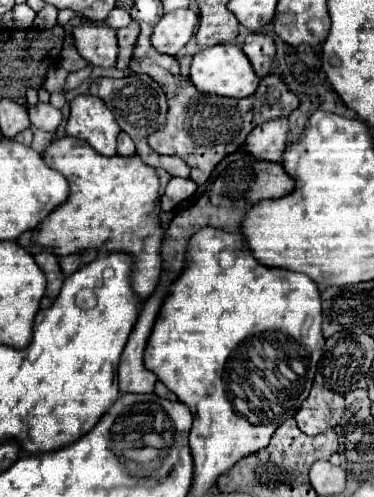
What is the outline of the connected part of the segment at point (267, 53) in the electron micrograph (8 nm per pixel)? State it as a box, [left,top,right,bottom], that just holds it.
[243,34,275,76]

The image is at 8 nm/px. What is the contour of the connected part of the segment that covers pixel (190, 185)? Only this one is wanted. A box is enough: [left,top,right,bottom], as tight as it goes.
[161,178,197,212]

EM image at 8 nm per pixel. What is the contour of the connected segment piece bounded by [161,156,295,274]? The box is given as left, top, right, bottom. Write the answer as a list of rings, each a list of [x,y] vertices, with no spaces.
[[[245,156],[243,160],[231,162],[223,170],[223,174],[213,182],[213,188],[209,192],[205,192],[191,208],[187,208],[185,212],[181,212],[179,216],[175,216],[171,220],[169,228],[165,230],[163,244],[161,244],[163,272],[175,270],[179,274],[183,270],[187,242],[197,230],[211,226],[211,228],[219,228],[219,230],[225,230],[225,232],[239,232],[245,212],[253,204],[257,204],[259,200],[265,200],[265,198],[281,198],[285,194],[289,194],[293,190],[293,186],[295,184],[293,184],[291,176],[287,176],[287,172],[283,170],[281,164],[253,160],[251,156]]]

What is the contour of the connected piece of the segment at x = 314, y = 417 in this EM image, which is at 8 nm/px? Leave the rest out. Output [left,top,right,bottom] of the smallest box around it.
[295,388,345,436]

